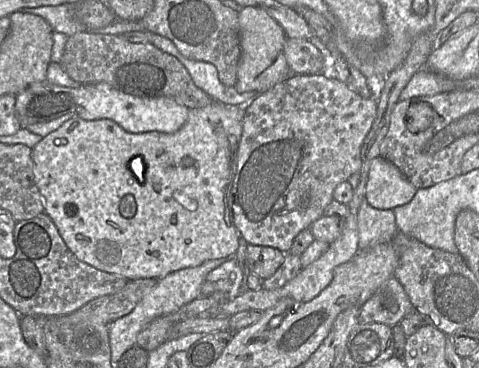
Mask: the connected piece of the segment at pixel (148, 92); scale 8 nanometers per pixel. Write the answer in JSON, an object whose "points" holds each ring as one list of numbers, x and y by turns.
{"points":[[81,31,69,36,60,64,79,84,107,83,140,98,169,97,188,109,206,107,215,100,198,88,185,66,174,56,151,43,134,43,121,35]]}

